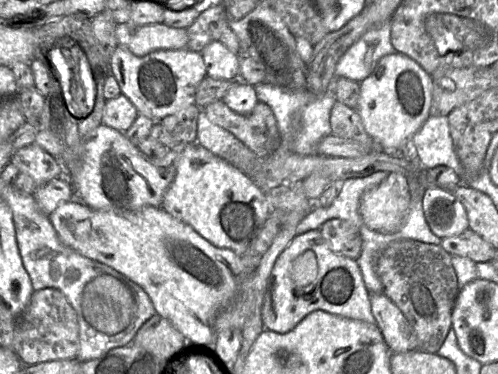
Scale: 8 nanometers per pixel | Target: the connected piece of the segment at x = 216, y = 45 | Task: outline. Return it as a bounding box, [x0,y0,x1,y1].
[201,40,239,80]

